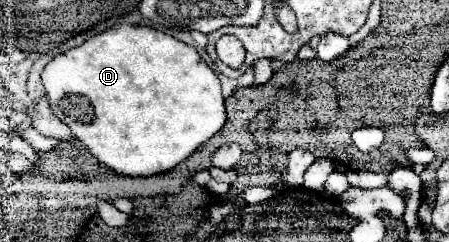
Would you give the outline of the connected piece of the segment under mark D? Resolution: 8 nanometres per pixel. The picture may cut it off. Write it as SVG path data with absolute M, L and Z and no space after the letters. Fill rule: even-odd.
M117 24L81 46L59 54L45 66L43 86L53 114L63 124L67 122L73 136L83 142L101 164L133 178L173 170L227 122L221 84L215 70L193 46L151 26Z

